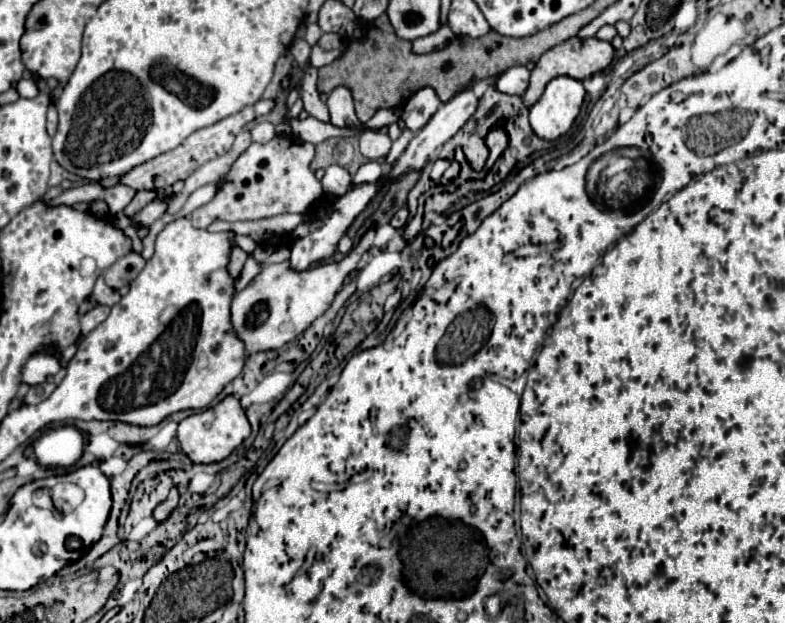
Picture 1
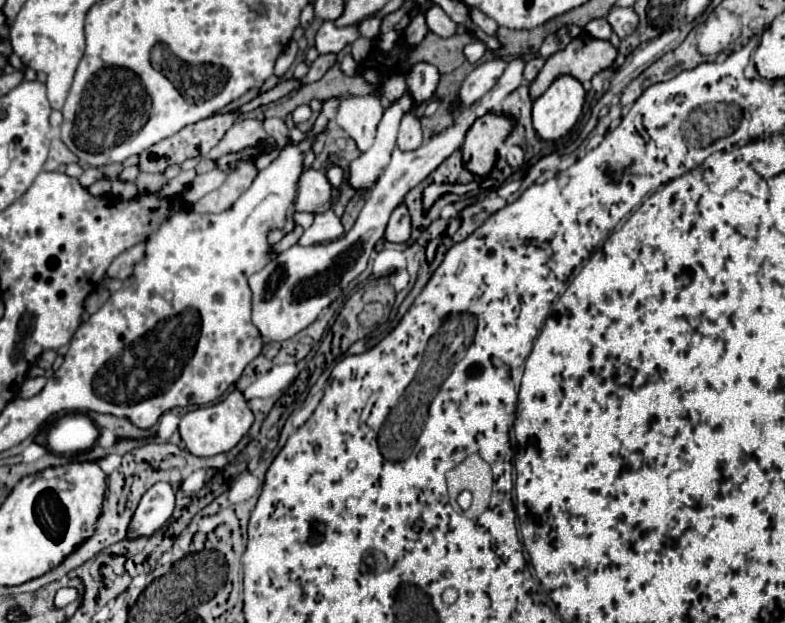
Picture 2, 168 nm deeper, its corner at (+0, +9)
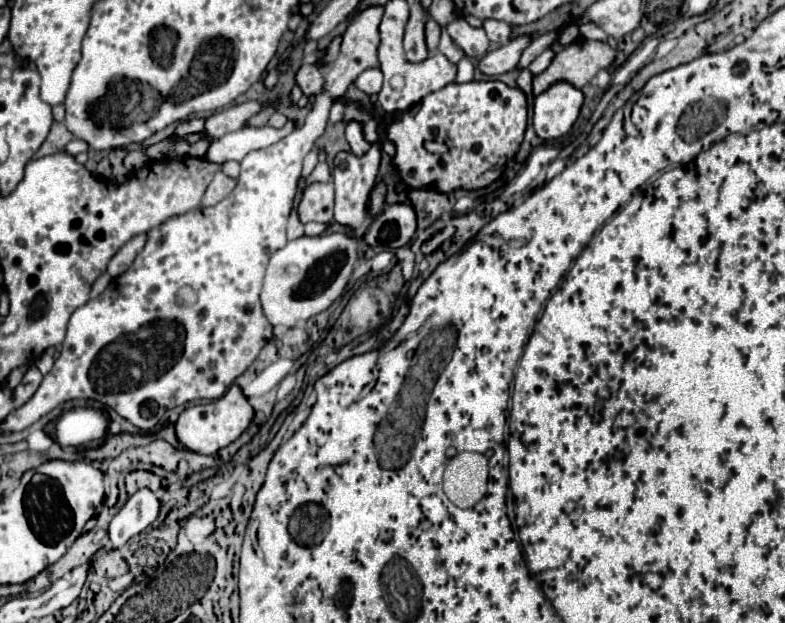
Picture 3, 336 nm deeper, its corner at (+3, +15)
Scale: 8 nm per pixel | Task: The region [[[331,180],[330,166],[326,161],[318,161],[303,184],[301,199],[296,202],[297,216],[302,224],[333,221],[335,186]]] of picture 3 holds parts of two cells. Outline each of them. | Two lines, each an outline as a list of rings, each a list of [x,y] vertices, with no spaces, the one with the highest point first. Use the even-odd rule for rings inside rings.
[[[318,161],[317,166],[315,166],[314,171],[312,171],[309,176],[307,176],[304,187],[311,186],[311,184],[319,182],[331,182],[332,172],[330,166],[328,166],[326,161]]]
[[[319,182],[302,188],[301,199],[296,202],[297,216],[302,224],[307,222],[331,223],[335,205],[333,182]]]

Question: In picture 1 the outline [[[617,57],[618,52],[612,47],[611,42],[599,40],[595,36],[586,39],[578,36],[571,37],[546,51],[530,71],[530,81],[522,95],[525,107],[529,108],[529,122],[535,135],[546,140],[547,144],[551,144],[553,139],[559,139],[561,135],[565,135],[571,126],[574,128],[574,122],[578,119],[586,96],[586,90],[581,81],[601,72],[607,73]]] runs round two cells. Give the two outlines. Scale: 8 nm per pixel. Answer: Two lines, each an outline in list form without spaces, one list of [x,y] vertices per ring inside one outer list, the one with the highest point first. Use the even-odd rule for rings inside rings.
[[[576,36],[567,39],[567,41],[562,41],[559,45],[555,45],[546,51],[530,71],[530,81],[527,90],[522,95],[525,107],[533,107],[543,95],[549,81],[555,77],[568,76],[583,81],[592,75],[601,72],[607,73],[617,57],[618,52],[612,47],[611,42],[599,40],[595,36],[586,39]]]
[[[568,76],[555,77],[549,81],[539,101],[529,108],[529,122],[535,135],[546,140],[547,144],[551,144],[553,139],[565,135],[571,126],[574,128],[574,122],[578,119],[586,96],[585,91],[581,81]]]

